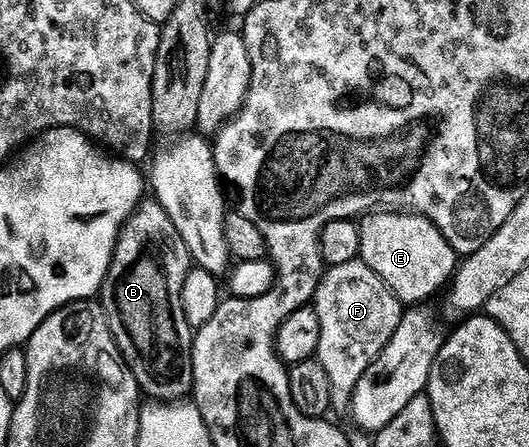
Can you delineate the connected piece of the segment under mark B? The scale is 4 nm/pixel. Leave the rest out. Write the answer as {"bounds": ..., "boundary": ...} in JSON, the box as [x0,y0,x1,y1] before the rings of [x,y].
{"bounds":[99,200,195,403],"boundary":[[[142,200],[117,237],[99,308],[142,394],[154,401],[177,403],[193,391],[195,330],[183,311],[183,287],[190,268],[189,248],[171,215],[156,200]]]}

